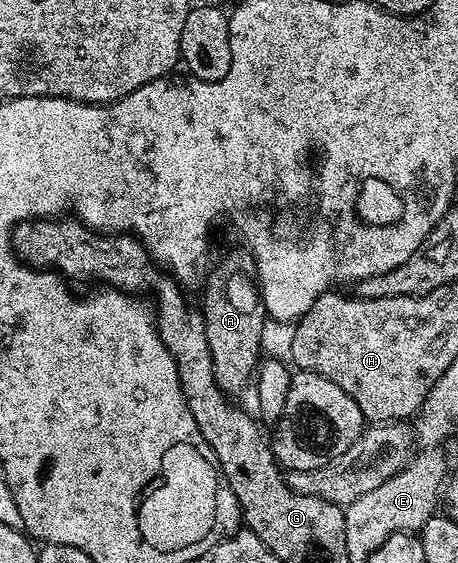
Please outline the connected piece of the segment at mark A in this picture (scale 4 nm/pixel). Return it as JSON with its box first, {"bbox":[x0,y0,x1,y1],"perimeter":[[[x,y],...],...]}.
{"bbox":[201,247,269,395],"perimeter":[[[240,247],[225,254],[219,266],[213,269],[206,274],[207,286],[203,289],[201,304],[205,339],[209,339],[213,359],[213,375],[223,393],[234,395],[246,389],[248,392],[261,360],[259,348],[263,345],[263,328],[269,325],[263,294],[257,284],[255,257]]]}

